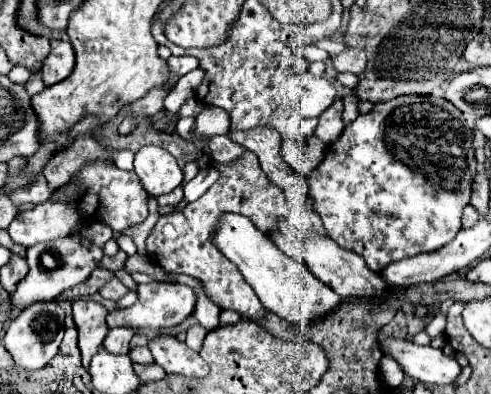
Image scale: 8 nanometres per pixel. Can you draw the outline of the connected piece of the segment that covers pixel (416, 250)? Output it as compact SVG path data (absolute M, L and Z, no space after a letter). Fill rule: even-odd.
M409 94L389 102L377 102L371 112L351 122L343 134L327 146L323 162L307 180L313 208L321 216L327 234L339 246L361 254L373 272L381 272L389 262L433 252L457 236L463 208L471 200L475 174L473 130L467 126L463 114L445 98Z

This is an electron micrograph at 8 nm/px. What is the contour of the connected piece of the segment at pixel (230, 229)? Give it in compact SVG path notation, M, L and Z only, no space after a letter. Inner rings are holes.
M221 214L215 224L215 232L211 234L211 240L223 252L223 256L227 256L233 264L239 266L239 272L255 290L261 304L273 314L285 318L287 322L299 324L303 332L309 328L313 318L331 312L337 304L343 302L343 298L331 288L327 288L327 284L317 280L303 262L283 254L265 232L261 232L257 226L253 226L249 218L241 214Z

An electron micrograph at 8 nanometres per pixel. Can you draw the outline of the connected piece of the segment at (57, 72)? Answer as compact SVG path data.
M51 40L51 52L43 62L43 82L45 86L57 84L63 78L67 78L73 72L75 66L75 54L73 46L63 40Z

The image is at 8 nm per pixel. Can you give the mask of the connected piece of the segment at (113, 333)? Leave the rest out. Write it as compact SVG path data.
M115 326L109 330L107 338L105 338L105 348L109 348L109 352L115 354L127 354L129 352L129 342L135 336L135 330L129 326Z

